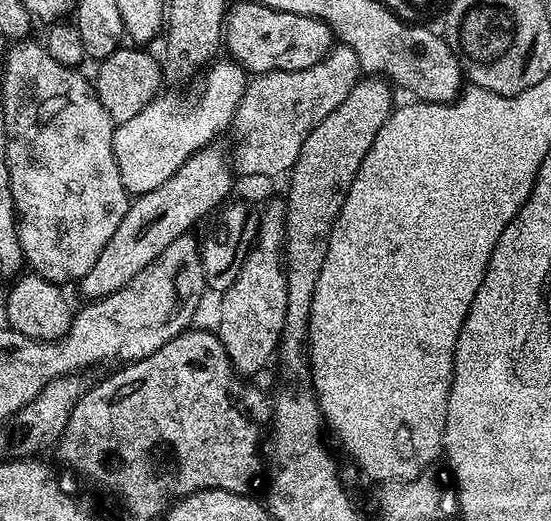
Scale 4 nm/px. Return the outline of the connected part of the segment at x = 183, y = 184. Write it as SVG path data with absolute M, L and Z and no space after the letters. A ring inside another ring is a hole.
M210 145L193 152L193 156L183 161L170 179L159 185L159 189L136 196L130 202L123 221L119 221L119 229L115 229L111 241L103 245L103 253L99 253L93 268L81 276L79 286L86 295L84 298L89 301L102 299L123 289L127 281L139 277L139 273L143 273L143 269L147 269L147 265L151 265L151 261L155 261L171 241L190 234L193 226L208 211L216 212L226 202L224 199L233 187L233 179L235 171L230 156L225 156L217 145Z

